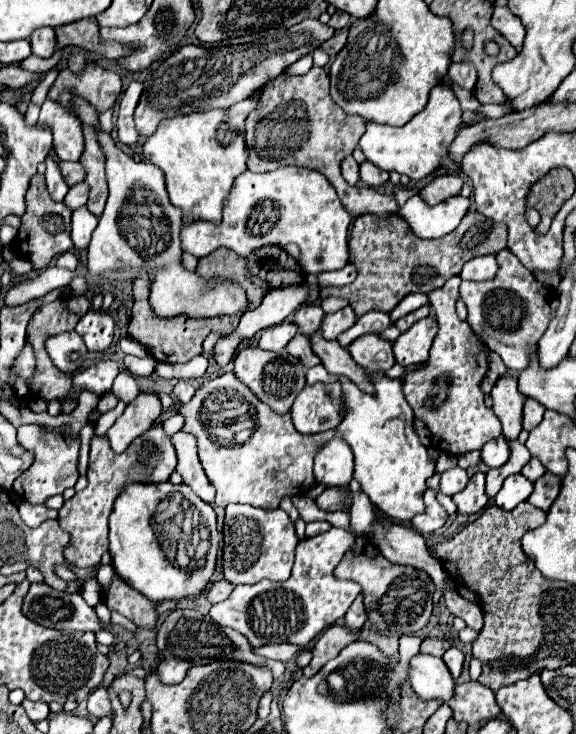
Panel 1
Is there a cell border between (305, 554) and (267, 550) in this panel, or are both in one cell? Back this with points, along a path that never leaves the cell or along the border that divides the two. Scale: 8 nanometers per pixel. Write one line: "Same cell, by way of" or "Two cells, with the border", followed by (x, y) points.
Two cells, with the border (234, 585), (253, 585), (258, 584), (264, 579), (275, 582), (288, 580), (291, 577), (295, 550), (300, 541)

